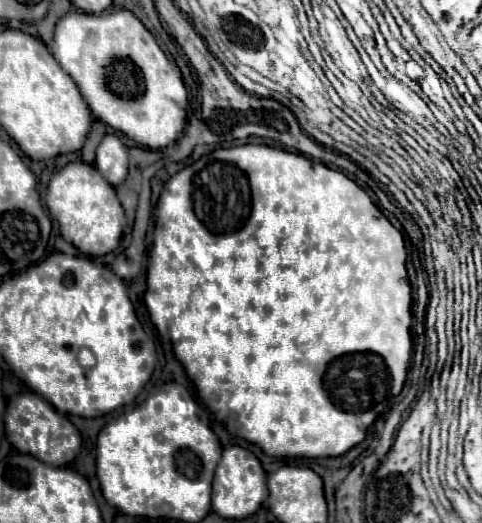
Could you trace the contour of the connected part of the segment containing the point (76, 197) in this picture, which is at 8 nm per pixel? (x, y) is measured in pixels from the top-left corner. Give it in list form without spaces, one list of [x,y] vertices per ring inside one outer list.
[[[83,162],[67,164],[51,178],[45,204],[51,216],[57,218],[61,236],[83,254],[103,256],[119,246],[121,230],[126,223],[125,212],[115,194],[115,188],[111,188],[109,182],[97,174],[97,168]]]

